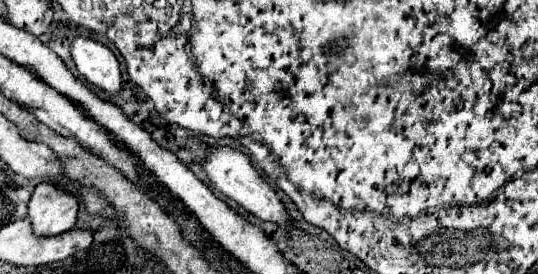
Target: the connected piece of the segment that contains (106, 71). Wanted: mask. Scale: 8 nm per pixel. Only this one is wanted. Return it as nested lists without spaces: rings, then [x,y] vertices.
[[[76,36],[70,52],[78,72],[86,78],[86,82],[98,86],[108,96],[118,96],[122,92],[120,62],[108,46]]]

